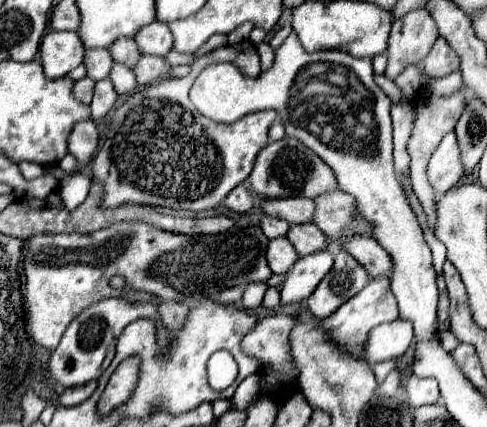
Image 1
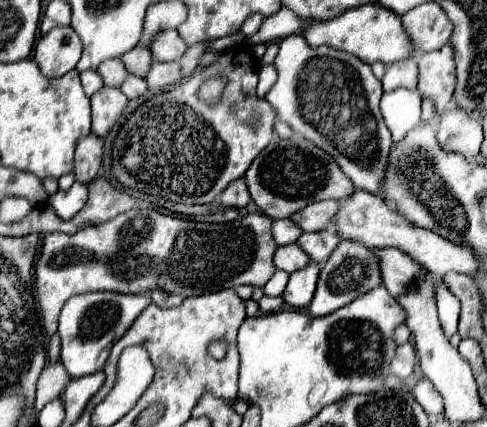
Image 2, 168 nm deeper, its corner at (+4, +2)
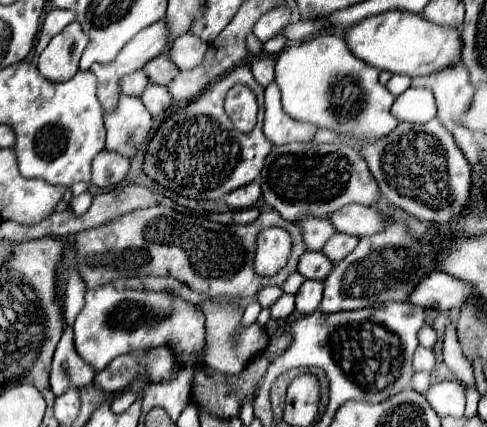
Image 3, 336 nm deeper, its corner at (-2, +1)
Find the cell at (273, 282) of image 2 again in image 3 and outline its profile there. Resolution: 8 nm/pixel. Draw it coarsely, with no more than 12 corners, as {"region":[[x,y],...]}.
{"region":[[299,272],[291,274],[281,288],[297,294],[305,278]]}

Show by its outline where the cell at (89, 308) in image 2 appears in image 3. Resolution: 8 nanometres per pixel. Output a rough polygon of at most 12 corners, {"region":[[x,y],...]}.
{"region":[[91,288],[75,348],[97,372],[165,346],[205,350],[203,312],[169,292]]}

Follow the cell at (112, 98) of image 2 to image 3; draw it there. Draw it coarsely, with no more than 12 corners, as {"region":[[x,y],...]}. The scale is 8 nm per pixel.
{"region":[[121,96],[105,114],[107,150],[145,152],[153,116],[141,98]]}

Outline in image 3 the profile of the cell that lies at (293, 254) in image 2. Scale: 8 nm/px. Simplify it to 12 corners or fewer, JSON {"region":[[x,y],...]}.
{"region":[[305,252],[299,272],[309,280],[325,280],[333,262],[323,252]]}

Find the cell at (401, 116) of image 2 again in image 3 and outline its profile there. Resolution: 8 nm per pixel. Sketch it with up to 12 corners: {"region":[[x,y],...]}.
{"region":[[407,88],[395,98],[395,118],[423,124],[437,106],[429,88]]}

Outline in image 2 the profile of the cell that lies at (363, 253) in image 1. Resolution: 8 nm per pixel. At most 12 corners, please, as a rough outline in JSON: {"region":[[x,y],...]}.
{"region":[[395,247],[373,249],[381,279],[399,297],[421,267]]}

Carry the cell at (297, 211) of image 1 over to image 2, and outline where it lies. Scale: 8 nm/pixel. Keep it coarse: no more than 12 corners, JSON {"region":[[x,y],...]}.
{"region":[[337,201],[305,205],[291,215],[303,231],[331,229]]}

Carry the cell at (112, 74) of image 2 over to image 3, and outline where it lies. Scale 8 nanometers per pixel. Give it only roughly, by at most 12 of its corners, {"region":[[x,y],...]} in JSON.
{"region":[[143,70],[129,74],[121,82],[125,96],[141,96],[149,86]]}

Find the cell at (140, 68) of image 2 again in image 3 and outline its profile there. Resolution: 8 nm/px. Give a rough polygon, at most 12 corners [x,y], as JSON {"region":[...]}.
{"region":[[167,54],[153,58],[143,70],[149,80],[167,86],[179,68]]}

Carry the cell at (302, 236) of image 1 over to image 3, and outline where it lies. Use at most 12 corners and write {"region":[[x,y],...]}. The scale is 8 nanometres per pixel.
{"region":[[335,234],[323,248],[331,262],[341,262],[359,244],[357,236]]}

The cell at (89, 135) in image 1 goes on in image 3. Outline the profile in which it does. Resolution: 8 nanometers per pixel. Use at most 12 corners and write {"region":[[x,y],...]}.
{"region":[[97,154],[93,162],[93,184],[109,188],[125,182],[129,158]]}

